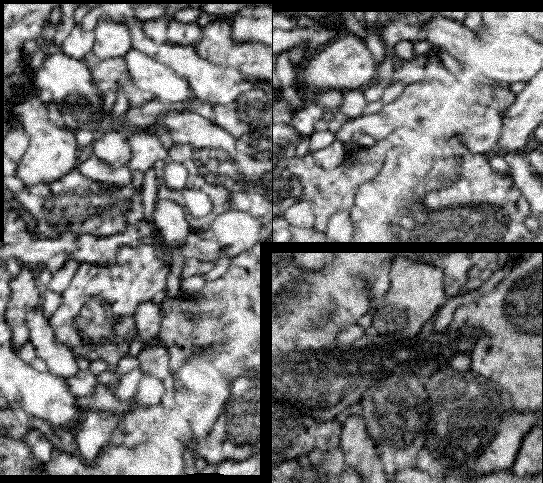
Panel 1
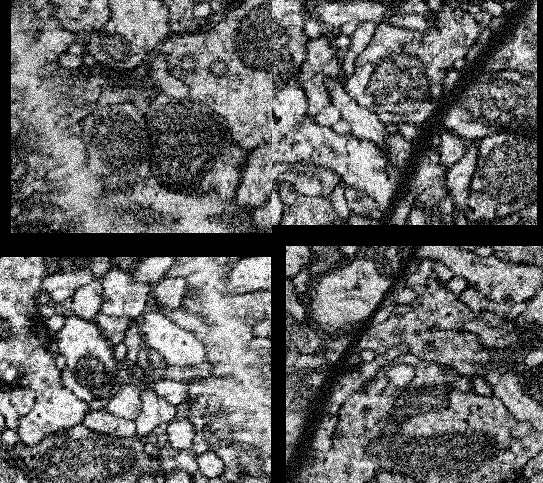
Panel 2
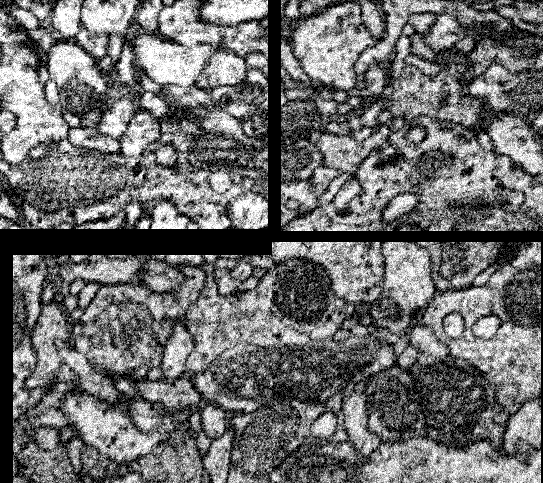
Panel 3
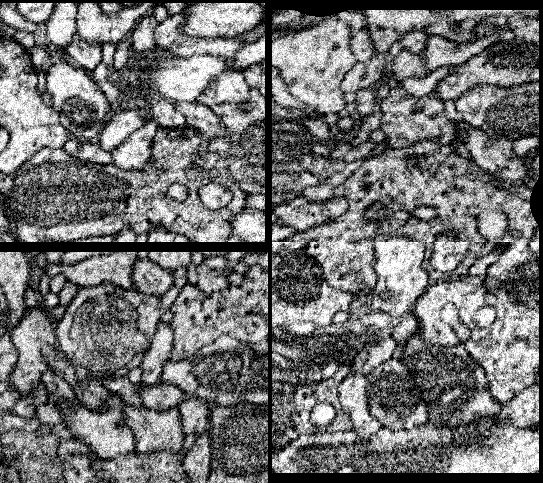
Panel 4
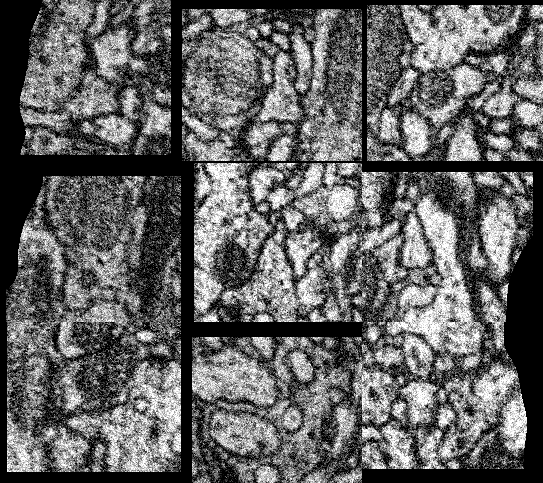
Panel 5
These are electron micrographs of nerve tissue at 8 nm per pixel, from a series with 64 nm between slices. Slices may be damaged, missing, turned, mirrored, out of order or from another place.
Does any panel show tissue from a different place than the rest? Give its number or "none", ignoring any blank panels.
none

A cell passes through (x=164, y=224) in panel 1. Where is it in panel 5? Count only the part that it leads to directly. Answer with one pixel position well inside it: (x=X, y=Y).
(x=278, y=153)

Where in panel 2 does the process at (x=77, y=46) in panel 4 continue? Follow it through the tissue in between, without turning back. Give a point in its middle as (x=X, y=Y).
(x=114, y=329)

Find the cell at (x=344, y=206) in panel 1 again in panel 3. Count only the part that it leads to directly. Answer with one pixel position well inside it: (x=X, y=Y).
(x=338, y=152)

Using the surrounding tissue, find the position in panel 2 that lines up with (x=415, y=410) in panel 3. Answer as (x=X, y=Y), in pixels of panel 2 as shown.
(x=142, y=147)

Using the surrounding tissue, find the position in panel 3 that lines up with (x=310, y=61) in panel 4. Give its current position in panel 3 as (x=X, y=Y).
(x=323, y=40)

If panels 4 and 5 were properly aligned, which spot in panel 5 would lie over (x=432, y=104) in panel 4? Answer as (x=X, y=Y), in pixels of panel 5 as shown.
(x=377, y=416)

